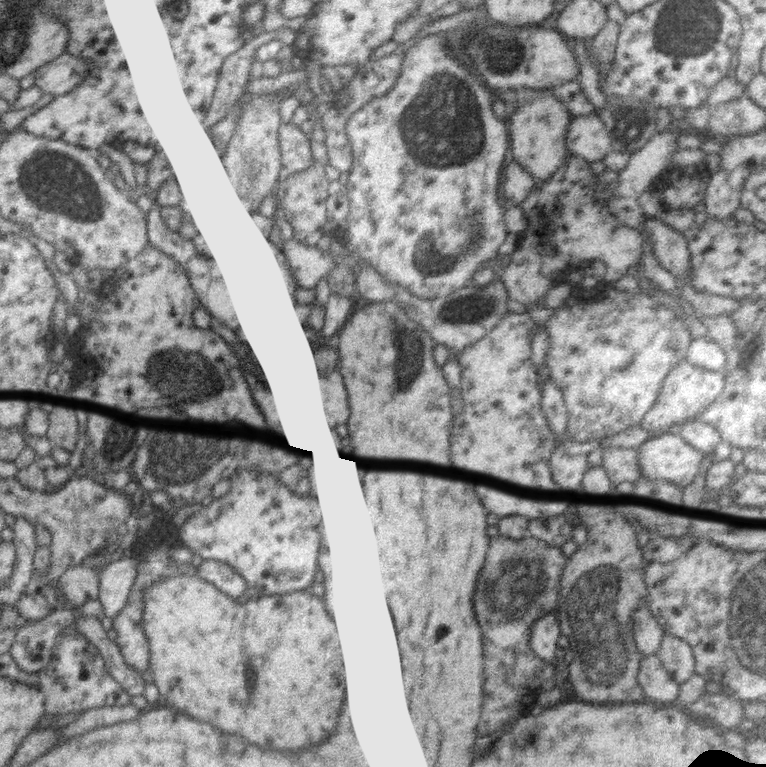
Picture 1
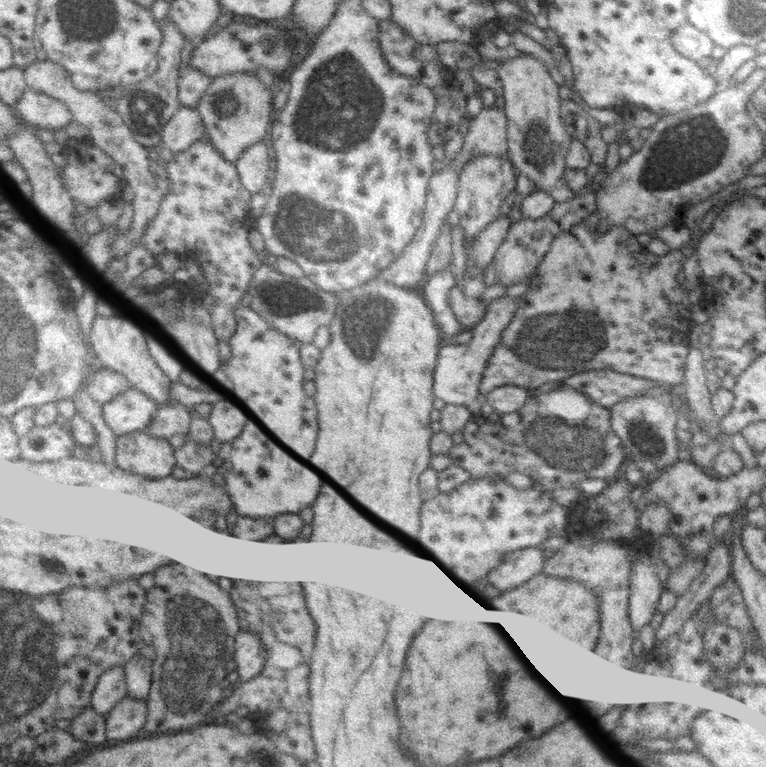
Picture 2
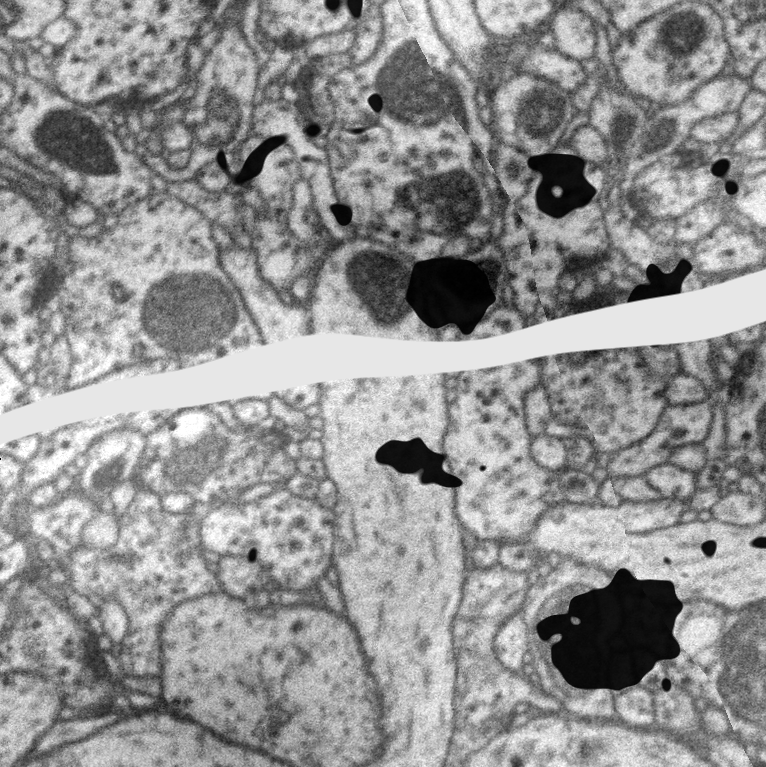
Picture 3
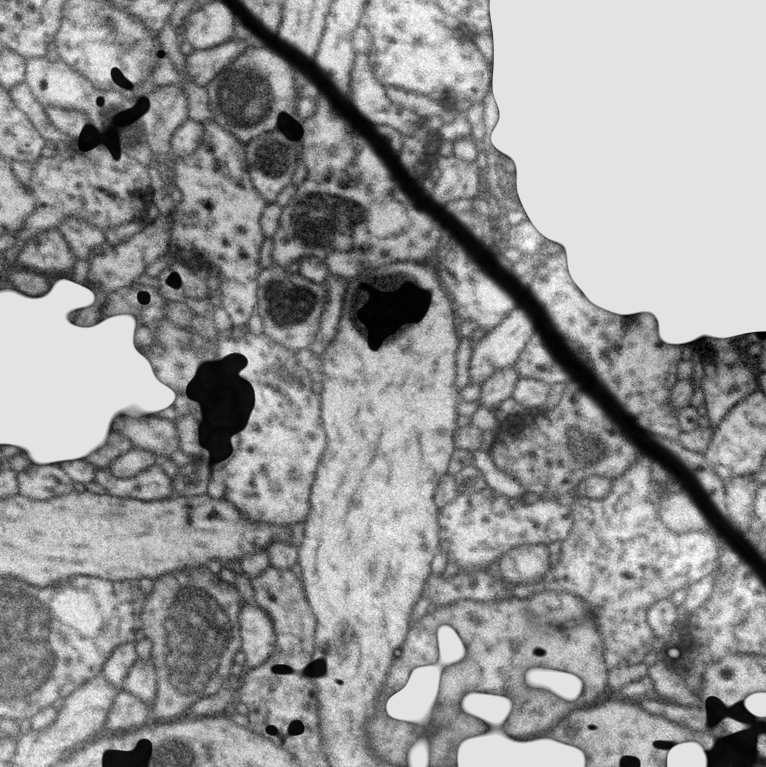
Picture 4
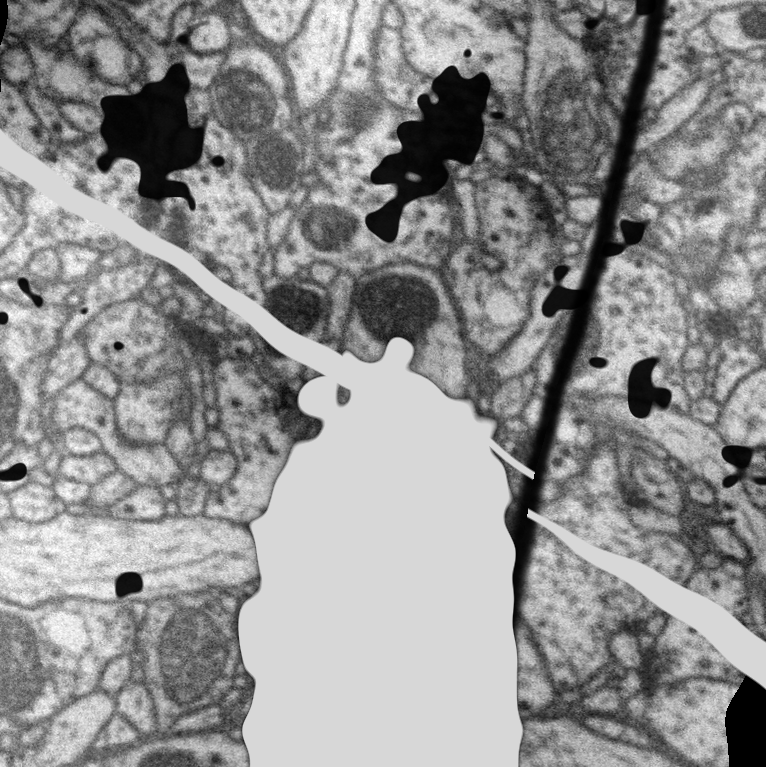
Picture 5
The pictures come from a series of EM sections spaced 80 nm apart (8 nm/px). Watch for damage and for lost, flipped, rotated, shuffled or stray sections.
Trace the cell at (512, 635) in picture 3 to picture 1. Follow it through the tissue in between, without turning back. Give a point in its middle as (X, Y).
(543, 635)

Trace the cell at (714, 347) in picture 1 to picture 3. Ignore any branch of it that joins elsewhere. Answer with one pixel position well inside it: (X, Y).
(681, 389)

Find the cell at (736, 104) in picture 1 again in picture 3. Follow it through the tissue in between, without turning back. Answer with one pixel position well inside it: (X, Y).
(712, 129)

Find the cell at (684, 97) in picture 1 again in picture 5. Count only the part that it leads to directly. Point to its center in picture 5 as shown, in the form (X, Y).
(93, 38)

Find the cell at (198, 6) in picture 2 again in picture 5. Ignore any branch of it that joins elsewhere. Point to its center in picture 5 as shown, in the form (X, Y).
(209, 32)

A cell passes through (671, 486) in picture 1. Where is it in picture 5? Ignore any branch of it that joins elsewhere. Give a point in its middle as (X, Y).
(146, 504)

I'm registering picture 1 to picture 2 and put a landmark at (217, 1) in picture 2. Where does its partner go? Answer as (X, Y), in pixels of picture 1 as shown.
(561, 12)

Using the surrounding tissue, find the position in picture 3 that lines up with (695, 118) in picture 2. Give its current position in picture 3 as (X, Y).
(63, 106)

